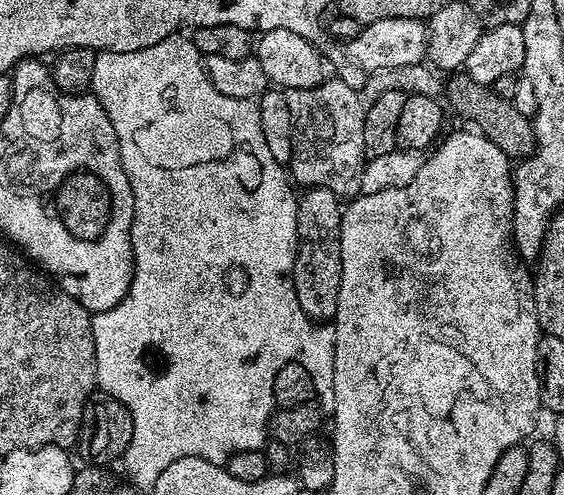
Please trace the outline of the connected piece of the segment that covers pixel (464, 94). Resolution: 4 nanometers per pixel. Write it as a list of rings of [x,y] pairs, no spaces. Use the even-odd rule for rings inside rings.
[[[465,73],[453,74],[445,82],[444,97],[447,106],[460,115],[464,120],[472,123],[484,137],[512,161],[521,161],[535,152],[535,137],[531,118],[522,115],[511,101],[498,96],[491,86],[475,83],[474,79]]]

